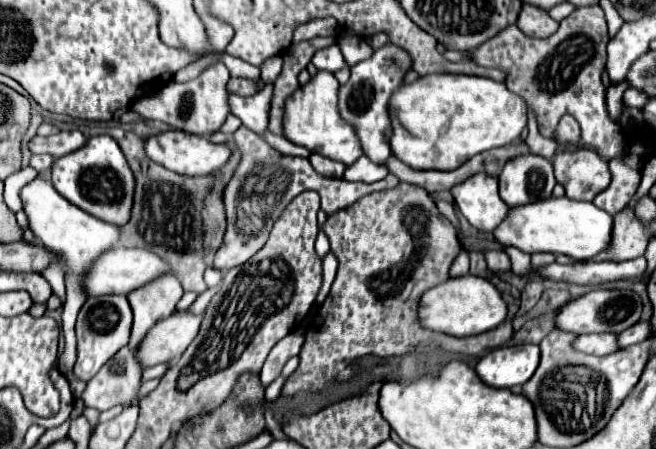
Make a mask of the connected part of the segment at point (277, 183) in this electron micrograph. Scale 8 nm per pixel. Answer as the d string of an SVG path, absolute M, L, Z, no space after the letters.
M241 126L233 134L233 140L235 140L237 148L241 150L241 162L237 164L233 178L227 182L227 186L223 190L227 230L223 236L223 244L219 246L215 260L213 260L213 268L217 268L217 270L235 268L239 264L245 264L251 256L255 256L255 252L259 252L259 248L267 242L267 236L269 236L275 220L279 220L279 216L283 214L287 204L291 204L291 200L305 190L315 190L321 196L323 212L327 216L331 216L339 210L355 204L359 198L363 198L371 192L395 188L399 184L399 180L393 174L387 174L383 180L373 182L373 184L347 182L343 178L319 176L307 158L295 158L295 156L283 156L283 154L279 156L277 150L273 150L261 136L255 136L255 132L251 132L245 126Z

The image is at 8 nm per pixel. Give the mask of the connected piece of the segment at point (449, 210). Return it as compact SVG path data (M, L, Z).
M437 202L437 208L439 208L439 212L457 228L457 236L461 238L461 226L459 226L459 220L457 220L457 214L455 214L455 208L451 206L451 204L447 204L447 202Z

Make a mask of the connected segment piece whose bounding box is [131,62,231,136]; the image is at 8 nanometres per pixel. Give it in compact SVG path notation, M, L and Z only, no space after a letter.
M215 62L207 66L199 78L189 80L185 84L167 84L161 90L159 98L139 98L131 108L143 118L143 120L161 120L175 130L183 130L189 134L199 134L199 136L211 136L215 130L221 128L229 114L229 104L227 104L227 82L231 75L225 68L225 64Z

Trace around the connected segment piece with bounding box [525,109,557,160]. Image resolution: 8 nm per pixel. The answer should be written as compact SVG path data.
M528 109L528 121L527 128L528 136L525 140L526 144L529 144L529 149L533 154L539 154L539 156L545 156L545 158L553 158L555 152L557 152L557 142L549 140L549 138L543 138L537 129L537 121L535 113Z

